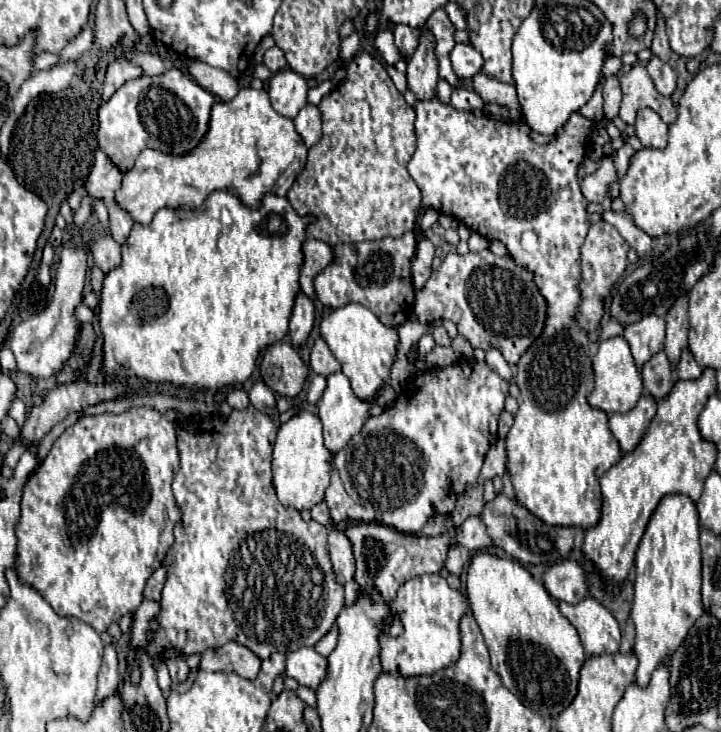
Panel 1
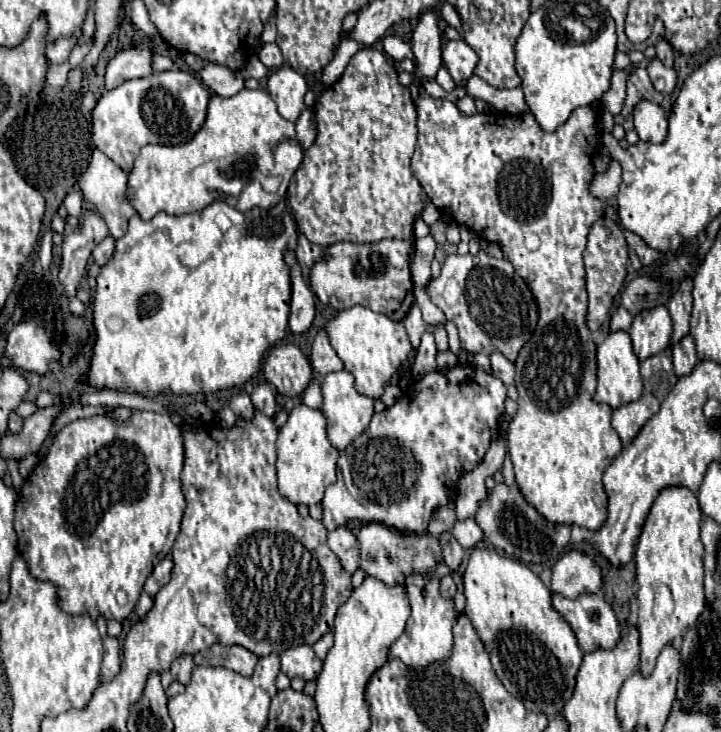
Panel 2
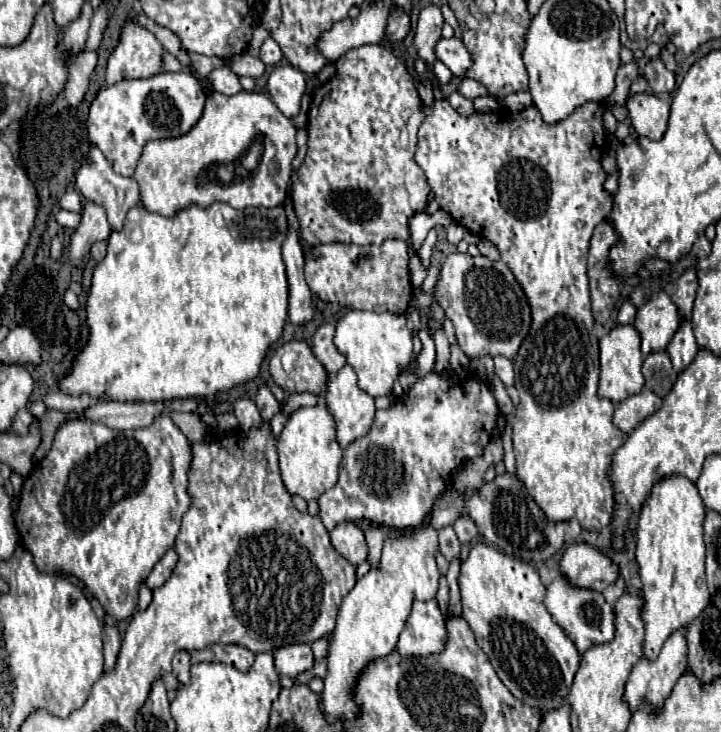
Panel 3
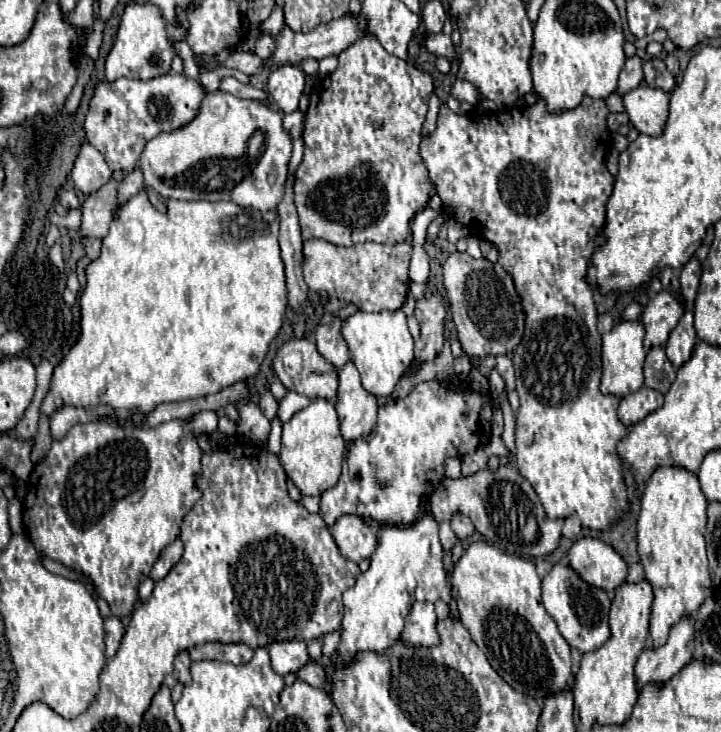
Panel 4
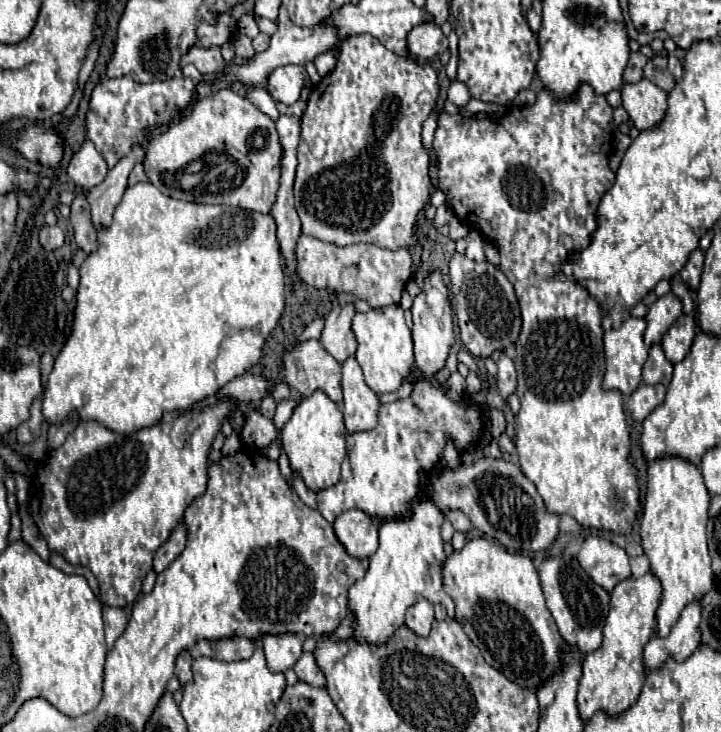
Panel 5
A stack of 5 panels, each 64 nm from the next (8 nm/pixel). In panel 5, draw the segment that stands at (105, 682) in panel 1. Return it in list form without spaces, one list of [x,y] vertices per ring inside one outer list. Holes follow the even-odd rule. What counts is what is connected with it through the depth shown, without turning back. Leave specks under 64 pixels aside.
[[[104,606],[104,628],[106,628],[106,642],[110,650],[114,648],[114,642],[118,640],[118,636],[124,632],[126,622],[128,622],[126,608]]]

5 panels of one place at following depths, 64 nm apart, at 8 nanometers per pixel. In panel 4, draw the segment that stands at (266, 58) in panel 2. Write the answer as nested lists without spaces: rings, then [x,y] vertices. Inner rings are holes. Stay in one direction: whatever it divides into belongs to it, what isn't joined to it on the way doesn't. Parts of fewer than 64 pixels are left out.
[[[262,34],[256,38],[256,50],[254,50],[260,58],[268,58],[274,52],[274,40],[268,34]]]

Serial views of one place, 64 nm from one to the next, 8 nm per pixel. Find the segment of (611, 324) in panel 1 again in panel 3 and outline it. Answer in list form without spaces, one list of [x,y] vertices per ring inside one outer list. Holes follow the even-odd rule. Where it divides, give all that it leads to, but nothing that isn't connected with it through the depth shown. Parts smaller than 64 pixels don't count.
[[[624,302],[618,312],[618,324],[632,324],[636,318],[636,306],[630,302]]]

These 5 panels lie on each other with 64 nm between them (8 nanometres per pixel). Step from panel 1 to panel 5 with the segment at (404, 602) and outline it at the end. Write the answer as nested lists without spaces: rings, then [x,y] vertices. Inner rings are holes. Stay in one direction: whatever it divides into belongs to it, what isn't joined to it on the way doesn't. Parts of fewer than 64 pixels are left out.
[[[420,600],[420,602],[412,604],[406,612],[406,626],[410,630],[414,630],[418,636],[430,634],[432,620],[434,620],[434,608],[428,600]]]

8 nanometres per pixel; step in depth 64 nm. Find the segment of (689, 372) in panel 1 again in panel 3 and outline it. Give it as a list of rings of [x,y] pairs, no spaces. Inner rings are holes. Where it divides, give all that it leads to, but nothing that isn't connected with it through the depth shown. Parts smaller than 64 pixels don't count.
[[[682,320],[680,328],[676,330],[674,338],[670,340],[666,352],[668,352],[676,372],[682,372],[684,368],[690,366],[690,362],[696,358],[696,352],[698,352],[698,344],[696,344],[694,332],[692,332],[690,320]]]

